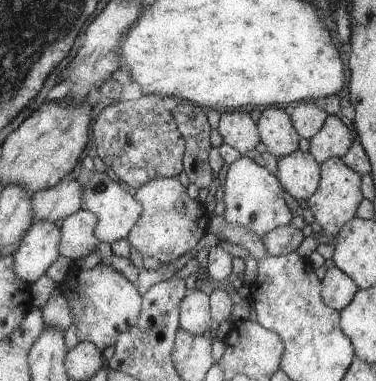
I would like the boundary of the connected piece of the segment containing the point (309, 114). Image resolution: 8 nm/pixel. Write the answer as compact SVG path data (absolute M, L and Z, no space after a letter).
M312 101L290 104L288 112L301 138L308 140L316 137L329 117L324 109L316 106Z

